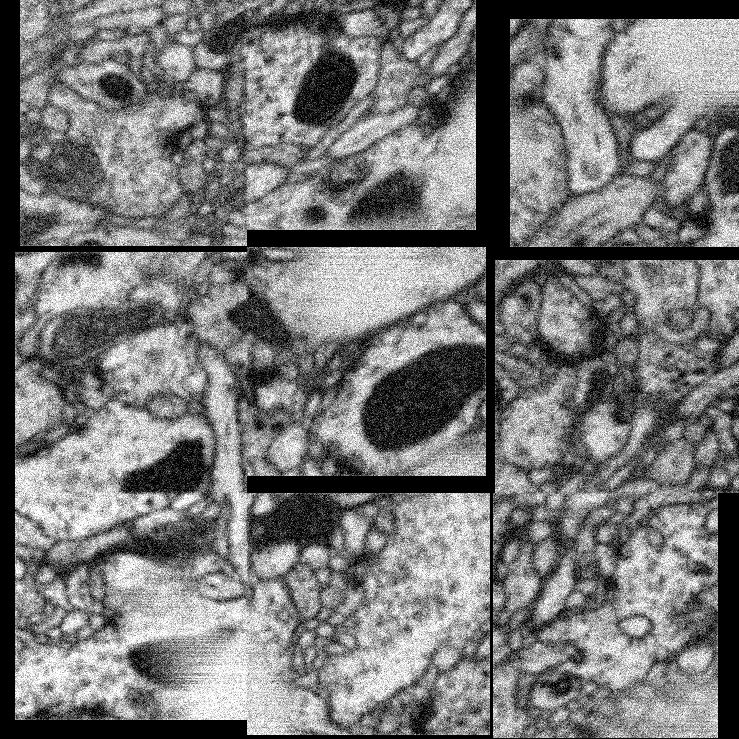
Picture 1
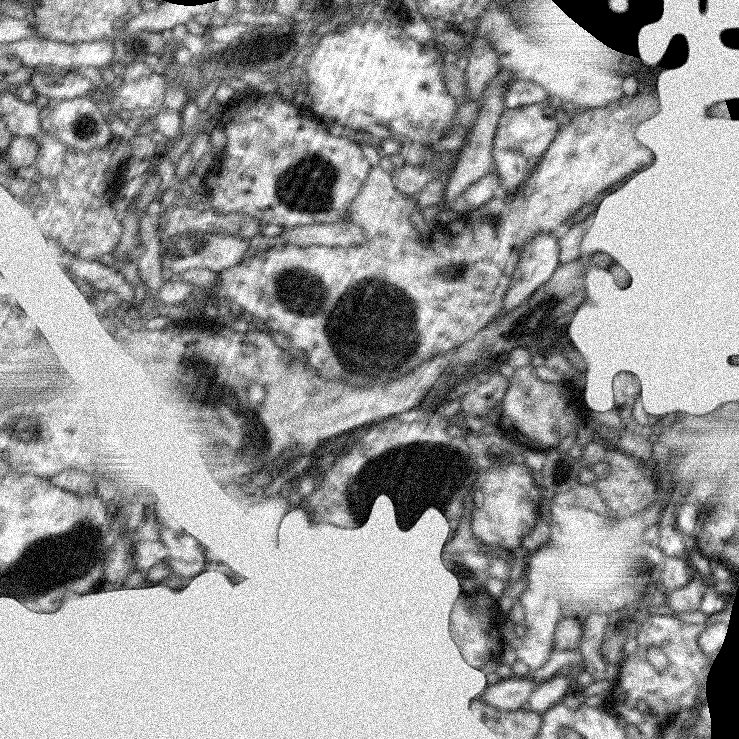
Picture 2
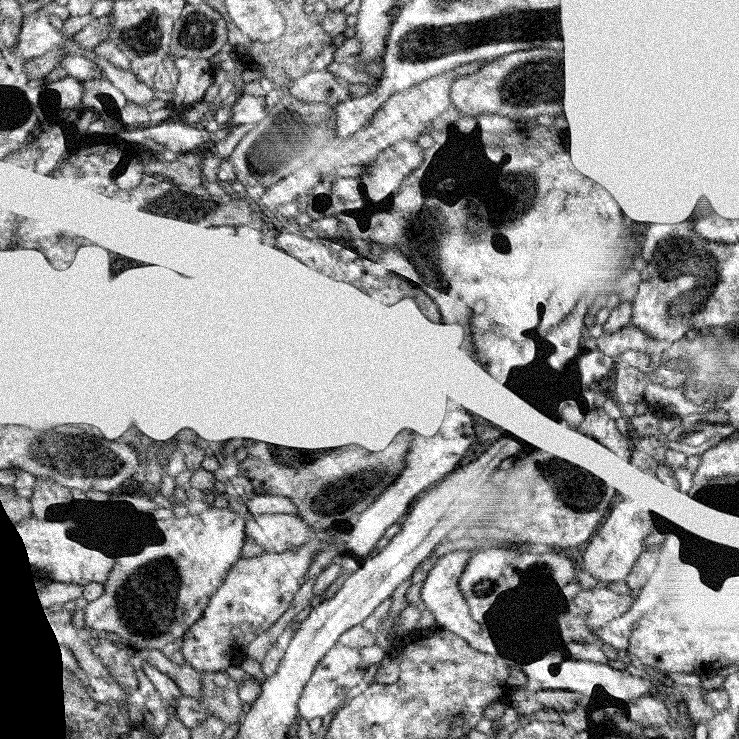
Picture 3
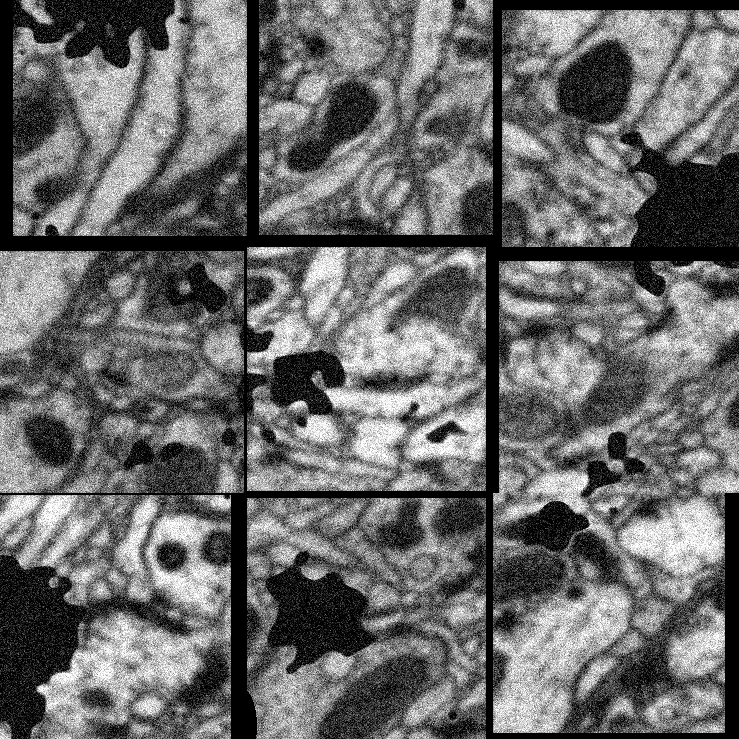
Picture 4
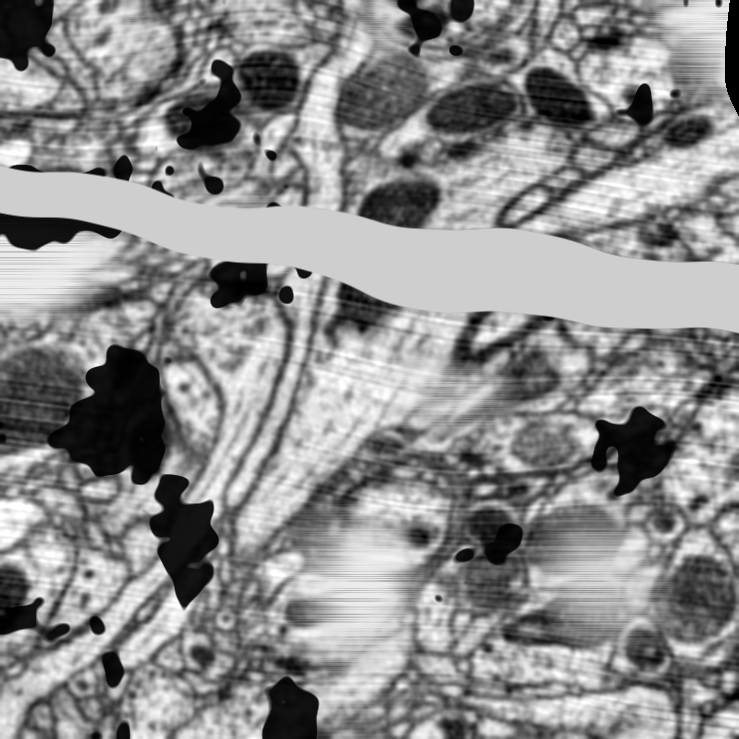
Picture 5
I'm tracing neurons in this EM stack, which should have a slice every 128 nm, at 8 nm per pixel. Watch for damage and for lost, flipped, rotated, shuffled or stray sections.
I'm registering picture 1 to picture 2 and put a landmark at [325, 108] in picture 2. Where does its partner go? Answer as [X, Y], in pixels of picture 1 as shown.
[340, 12]

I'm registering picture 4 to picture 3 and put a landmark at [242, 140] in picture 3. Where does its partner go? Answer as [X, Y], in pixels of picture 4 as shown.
[294, 124]

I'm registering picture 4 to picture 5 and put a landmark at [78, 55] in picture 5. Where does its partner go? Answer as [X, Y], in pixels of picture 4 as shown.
[384, 554]

